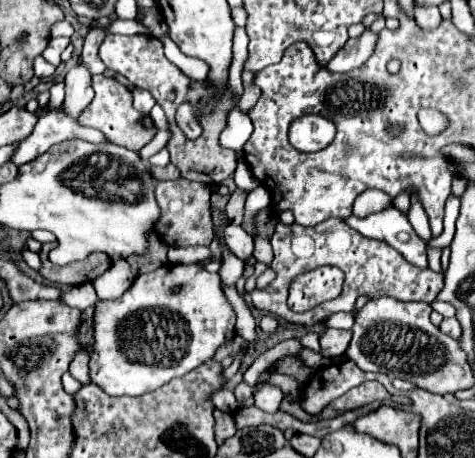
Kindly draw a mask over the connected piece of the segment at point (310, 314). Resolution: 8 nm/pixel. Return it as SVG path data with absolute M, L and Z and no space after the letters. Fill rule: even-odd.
M325 219L325 221L317 223L313 229L299 227L297 223L293 223L293 225L279 223L277 231L271 239L271 245L273 245L273 255L275 255L271 267L277 273L277 281L273 281L263 291L255 289L251 293L251 303L253 303L253 307L257 307L261 311L269 311L273 315L283 317L287 323L313 327L313 325L323 323L329 315L333 315L337 311L357 313L355 303L359 297L377 299L377 297L387 295L387 297L393 297L393 299L405 301L405 303L407 301L433 303L437 293L443 289L443 275L439 275L435 271L417 269L415 265L407 263L405 257L399 251L395 251L391 245L359 235L359 231L351 229L343 219ZM321 265L337 265L341 271L345 271L343 293L337 299L321 303L319 307L313 307L307 313L293 313L287 307L289 285L303 271L313 271Z

